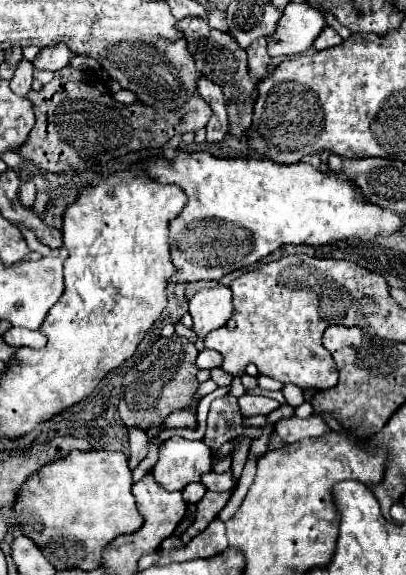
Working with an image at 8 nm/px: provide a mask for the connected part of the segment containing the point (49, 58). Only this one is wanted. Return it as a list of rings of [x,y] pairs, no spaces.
[[[59,44],[59,46],[51,46],[51,48],[43,48],[39,52],[39,56],[35,58],[35,68],[39,70],[61,70],[65,66],[69,66],[71,58],[75,54],[71,54],[71,50],[67,50],[67,46]]]

